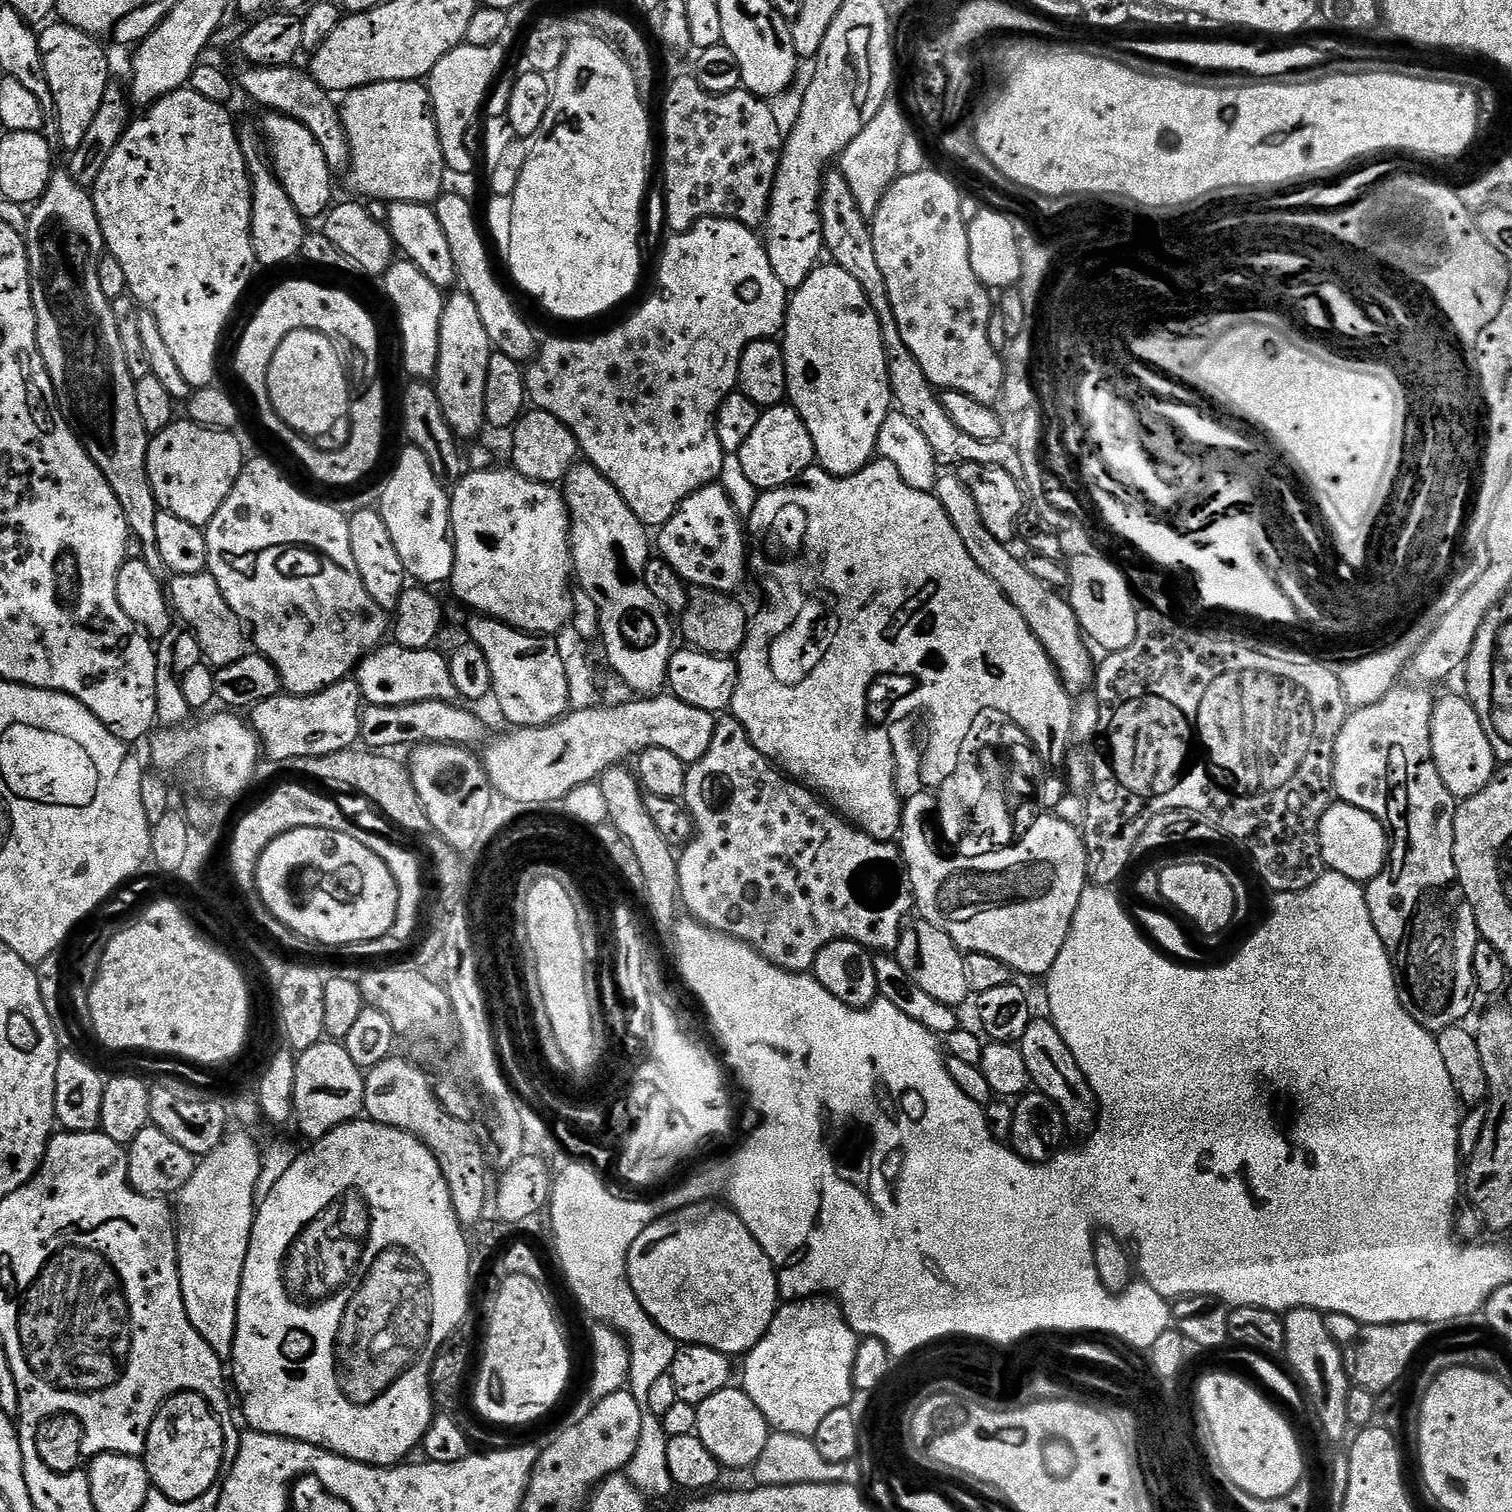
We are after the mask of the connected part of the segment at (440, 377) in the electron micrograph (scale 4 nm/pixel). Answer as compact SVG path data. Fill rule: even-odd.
M463 290L453 291L444 301L442 322L440 323L440 341L438 342L438 366L434 377L434 387L438 394L438 402L442 402L442 414L446 414L446 422L452 432L461 441L472 442L480 431L485 431L486 421L486 366L490 366L490 358L494 351L490 338L486 334L486 326L482 326L482 317L474 307L474 298L470 298Z

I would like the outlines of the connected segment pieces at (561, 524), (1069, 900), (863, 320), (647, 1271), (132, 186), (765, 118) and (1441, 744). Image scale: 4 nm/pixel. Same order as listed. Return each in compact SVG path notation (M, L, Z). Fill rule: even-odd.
M493 466L487 468L485 472L469 471L459 484L455 485L450 492L450 503L452 505L452 544L456 548L456 561L450 581L450 588L456 591L456 596L465 604L472 608L473 613L487 614L501 620L503 624L510 628L518 628L522 632L534 632L537 634L557 634L564 627L570 624L572 613L575 610L572 601L572 591L574 589L574 569L572 567L572 543L568 541L568 530L570 521L568 519L568 507L564 501L563 491L559 487L534 482L522 474L518 474L511 467L499 468Z
M913 791L901 807L900 849L908 864L912 892L916 898L919 919L938 926L958 945L960 951L967 954L990 954L990 958L998 958L1006 962L1013 973L1024 976L1047 977L1051 972L1066 938L1070 934L1070 926L1074 922L1074 914L1078 910L1078 902L1085 888L1089 887L1088 855L1084 845L1084 834L1068 820L1056 816L1060 814L1040 814L1030 827L1023 844L1018 848L1005 852L996 860L994 870L988 866L972 866L972 874L968 878L958 878L956 858L954 855L935 856L930 852L930 844L926 840L926 816L935 811L937 795L933 792ZM920 851L920 856L916 852Z
M824 262L817 266L806 278L806 282L802 282L802 286L791 293L788 315L782 333L782 347L786 362L786 378L788 379L787 399L792 407L798 410L802 422L806 422L806 430L810 430L810 438L814 438L816 464L825 468L831 476L852 476L867 464L872 463L877 455L876 443L878 442L878 434L882 430L882 422L886 422L889 412L893 411L894 401L890 390L890 378L886 370L886 350L882 346L878 318L874 314L870 302L866 302L866 294L862 294L862 286L858 286L858 282L854 282L854 278L850 278L850 274L846 274L846 270L842 270L837 264Z
M714 1200L700 1201L696 1204L692 1204L690 1207L680 1208L676 1212L669 1212L667 1216L660 1217L648 1226L646 1230L635 1239L633 1246L630 1246L627 1278L630 1282L630 1286L634 1290L634 1294L638 1298L638 1302L642 1302L646 1314L650 1314L650 1318L653 1322L656 1323L666 1335L671 1336L673 1340L679 1342L681 1345L701 1344L707 1348L718 1350L722 1354L726 1354L729 1358L743 1357L751 1348L758 1346L758 1342L764 1337L766 1330L770 1330L770 1322L774 1322L774 1314L782 1303L777 1265L772 1263L772 1260L766 1254L766 1250L762 1250L761 1244L750 1234L750 1230L748 1230L746 1224L738 1218L736 1212L727 1205Z
M185 86L177 92L171 92L156 101L147 109L145 116L140 116L129 123L124 137L114 146L114 154L106 158L106 166L102 166L102 174L98 174L96 183L92 185L92 201L98 214L98 222L102 226L104 246L107 255L118 258L122 262L122 271L126 273L128 283L127 295L131 296L143 311L154 314L154 322L158 322L158 331L166 341L166 346L178 365L178 371L190 382L192 389L210 388L217 383L216 355L220 352L220 339L224 336L224 327L236 308L236 303L244 296L248 283L252 280L252 271L258 268L254 246L252 245L252 181L250 179L249 161L244 161L244 152L240 149L240 140L236 137L236 128L232 125L229 109L222 104L210 102L210 98L202 98L191 88Z
M695 75L680 76L668 88L664 96L664 216L668 219L668 232L675 234L690 230L708 216L722 218L723 220L737 220L753 230L759 229L768 219L768 207L772 197L772 187L776 171L780 165L780 153L784 151L785 133L780 133L780 120L776 112L771 108L767 99L758 97L753 92L747 92L743 86L729 92L711 92L706 90L695 78Z
M1467 695L1444 696L1441 700L1439 697L1433 703L1430 746L1434 766L1438 766L1438 774L1442 782L1446 782L1446 790L1450 790L1457 801L1469 800L1478 794L1498 771L1498 761L1490 746L1490 738L1486 738L1486 730L1482 730L1482 722Z

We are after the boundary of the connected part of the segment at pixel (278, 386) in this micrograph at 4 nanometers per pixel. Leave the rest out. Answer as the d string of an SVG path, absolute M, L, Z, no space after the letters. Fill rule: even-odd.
M303 328L278 346L268 371L268 397L274 410L305 438L324 436L350 412L350 377L337 345L322 332Z

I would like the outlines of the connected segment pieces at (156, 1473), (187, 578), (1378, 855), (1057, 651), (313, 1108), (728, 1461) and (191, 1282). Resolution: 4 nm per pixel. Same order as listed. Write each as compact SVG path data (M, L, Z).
M176 1392L168 1397L150 1422L142 1453L151 1487L179 1504L194 1502L202 1494L220 1487L226 1475L225 1458L226 1438L220 1418L205 1396L197 1392Z
M211 572L173 575L171 579L167 581L166 591L172 611L179 619L180 616L184 619L183 627L198 638L204 660L213 669L218 669L238 662L238 658L246 658L250 654L250 629L243 618L234 614Z
M1331 804L1322 814L1318 835L1324 868L1350 878L1356 884L1364 886L1369 880L1378 878L1378 874L1382 874L1384 865L1388 863L1390 836L1385 825L1374 814L1353 804Z
M937 475L934 495L938 502L942 502L942 510L950 514L950 522L954 522L954 530L958 530L958 538L962 538L970 558L974 558L974 562L978 562L978 566L982 566L982 570L986 570L986 574L990 574L990 578L998 582L1006 598L1010 598L1010 602L1018 606L1022 618L1026 618L1030 630L1038 638L1038 642L1042 642L1052 665L1064 681L1065 688L1072 694L1087 693L1094 684L1094 660L1092 664L1092 656L1088 653L1089 641L1080 629L1071 604L1057 589L1042 582L1042 578L1030 574L1027 563L1023 559L1019 560L1011 552L1013 549L1009 545L998 542L994 534L986 530L986 522L982 522L982 514L978 514L978 506L975 505L970 490L966 490L966 486L960 481L959 475Z
M321 1042L310 1046L310 1050L299 1053L296 1057L296 1073L294 1074L294 1092L293 1092L293 1117L294 1124L300 1127L300 1132L304 1136L309 1136L309 1141L315 1142L321 1140L326 1134L330 1134L338 1126L347 1124L350 1120L355 1120L364 1111L364 1078L365 1073L358 1066L354 1066L354 1058L346 1054L343 1043L340 1042Z
M729 1386L718 1390L718 1394L706 1398L706 1402L696 1405L698 1426L696 1435L714 1454L714 1458L725 1469L746 1468L751 1469L758 1462L759 1455L766 1447L770 1429L766 1418L762 1418L762 1410L750 1402L750 1398L743 1390L736 1386Z
M229 1135L212 1153L197 1163L190 1182L186 1182L186 1186L178 1193L180 1201L175 1201L174 1204L183 1304L191 1325L222 1362L231 1359L233 1340L236 1337L237 1298L241 1290L242 1270L245 1269L252 1222L256 1218L258 1207L254 1202L254 1182L258 1182L261 1155L261 1149L256 1149L256 1144L250 1137Z

